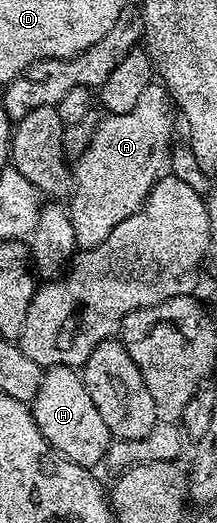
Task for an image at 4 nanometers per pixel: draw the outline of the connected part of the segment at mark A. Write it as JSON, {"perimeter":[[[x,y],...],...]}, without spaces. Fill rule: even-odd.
{"perimeter":[[[150,84],[143,88],[139,104],[135,104],[131,112],[109,114],[98,121],[89,146],[76,159],[71,170],[75,185],[67,209],[80,249],[90,250],[103,244],[103,240],[107,240],[107,236],[127,220],[127,216],[145,203],[154,182],[163,173],[161,165],[173,142],[173,118],[169,110],[171,99],[165,87]]]}

